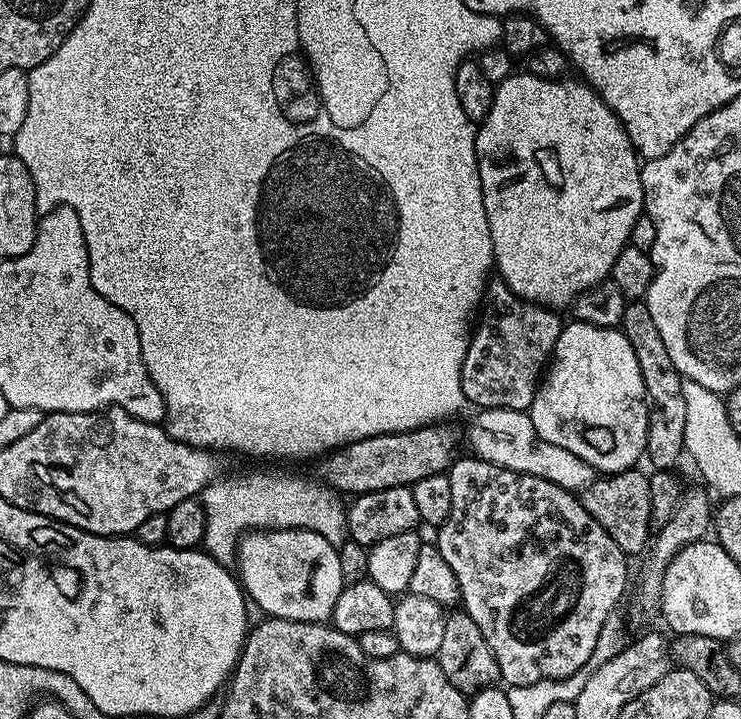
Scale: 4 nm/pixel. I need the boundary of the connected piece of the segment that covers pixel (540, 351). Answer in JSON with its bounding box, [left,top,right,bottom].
[462,278,562,412]

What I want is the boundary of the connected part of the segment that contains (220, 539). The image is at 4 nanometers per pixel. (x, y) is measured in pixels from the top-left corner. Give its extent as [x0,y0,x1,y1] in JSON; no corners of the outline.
[198,472,348,565]

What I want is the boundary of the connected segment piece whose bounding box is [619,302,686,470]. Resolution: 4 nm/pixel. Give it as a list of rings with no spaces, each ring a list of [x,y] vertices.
[[[625,303],[619,327],[634,350],[634,358],[638,358],[638,370],[642,374],[644,394],[648,402],[646,460],[649,460],[653,464],[651,467],[656,470],[675,469],[680,456],[685,455],[686,398],[682,398],[685,379],[674,366],[674,362],[670,362],[670,353],[662,344],[662,334],[658,334],[658,326],[654,326],[654,318],[650,318],[647,303]]]

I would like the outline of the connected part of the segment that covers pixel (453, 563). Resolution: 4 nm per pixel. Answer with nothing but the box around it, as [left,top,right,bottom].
[434,454,629,688]

